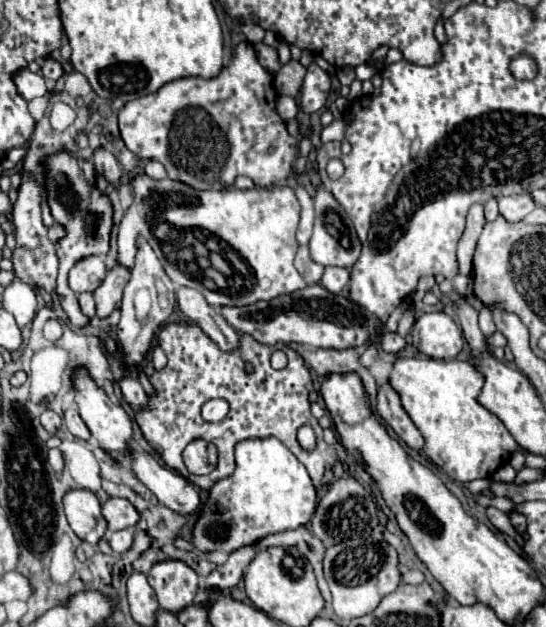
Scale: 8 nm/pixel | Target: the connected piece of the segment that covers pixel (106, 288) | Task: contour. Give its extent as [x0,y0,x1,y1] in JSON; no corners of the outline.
[94,264,130,318]

